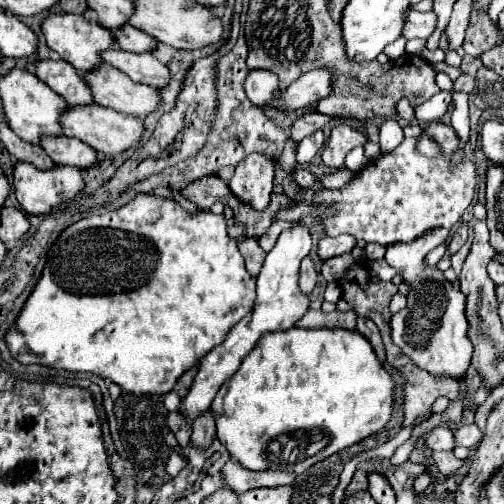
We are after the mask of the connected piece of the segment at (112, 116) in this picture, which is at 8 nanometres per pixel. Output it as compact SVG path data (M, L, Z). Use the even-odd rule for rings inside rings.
M98 104L68 106L66 112L60 116L60 126L66 136L74 136L74 138L82 140L84 144L92 146L96 152L102 152L104 156L116 156L116 154L128 150L142 136L142 120L128 118L122 112L116 112L112 108L104 108Z

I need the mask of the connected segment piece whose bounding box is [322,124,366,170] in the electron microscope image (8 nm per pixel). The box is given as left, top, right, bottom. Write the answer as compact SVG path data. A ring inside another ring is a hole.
M336 124L330 132L330 138L326 140L326 148L322 152L322 162L326 166L330 166L332 170L336 168L344 168L344 158L346 154L356 148L356 146L364 146L366 144L366 136L358 130L354 130L348 124Z

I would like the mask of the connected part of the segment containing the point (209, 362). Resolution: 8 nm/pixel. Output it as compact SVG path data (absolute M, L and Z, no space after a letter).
M294 226L294 228L288 228L280 234L276 246L268 252L266 260L264 260L264 266L258 274L258 280L256 280L256 286L258 286L258 298L256 298L256 304L254 304L254 310L240 322L236 324L236 328L232 328L232 332L228 332L226 340L212 348L202 360L200 360L200 366L198 366L198 374L190 386L190 392L182 398L182 404L180 404L180 414L188 420L188 422L194 422L198 416L202 416L216 392L220 390L220 386L232 378L232 374L240 368L240 362L242 358L258 344L258 340L268 334L268 332L276 332L276 330L288 330L296 324L296 320L300 320L306 310L310 308L310 300L308 296L304 296L298 288L296 288L296 276L298 276L298 268L300 268L300 262L302 258L308 256L312 248L312 236L310 236L310 230L306 226Z

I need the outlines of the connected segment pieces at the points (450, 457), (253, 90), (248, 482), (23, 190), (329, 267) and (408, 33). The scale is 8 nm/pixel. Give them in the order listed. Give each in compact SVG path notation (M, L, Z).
M432 452L430 458L436 462L438 472L444 476L450 476L464 466L464 460L458 460L452 452Z
M250 70L244 80L244 92L254 106L264 106L278 92L278 74L270 70Z
M228 460L224 464L222 476L224 476L224 486L236 494L242 494L242 492L252 490L252 488L260 488L260 486L272 488L272 486L294 482L294 474L286 474L280 470L248 472L246 468L240 468L240 464L236 464L236 460Z
M14 162L12 178L14 178L12 186L14 186L14 192L18 194L20 206L26 210L26 214L34 214L34 216L46 214L52 208L58 208L62 202L76 198L84 188L82 172L78 168L64 166L64 164L54 164L48 170L40 170L28 162Z
M344 254L344 256L334 256L334 258L328 258L324 260L322 264L322 276L326 282L338 282L344 274L346 274L346 268L354 264L354 258L350 254Z
M408 10L402 36L406 40L410 38L422 38L426 40L436 28L436 14L434 12L418 12L418 10Z

